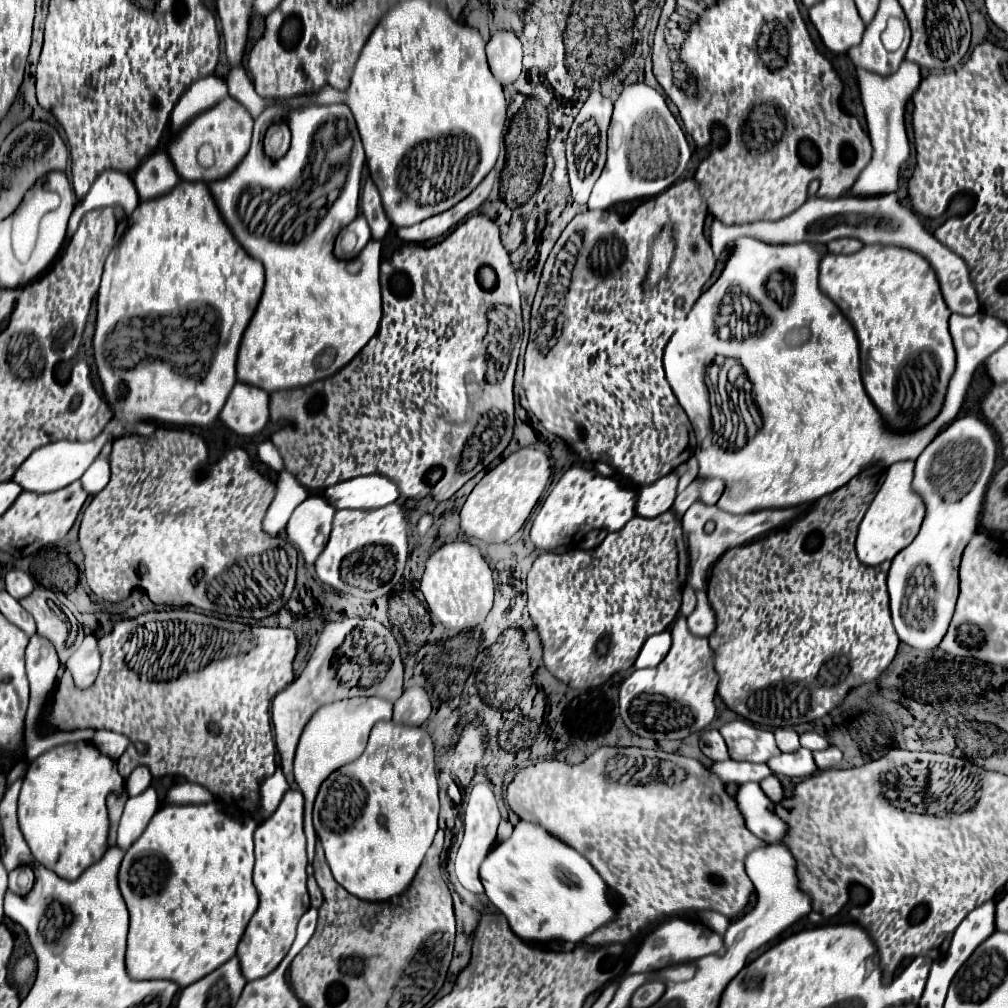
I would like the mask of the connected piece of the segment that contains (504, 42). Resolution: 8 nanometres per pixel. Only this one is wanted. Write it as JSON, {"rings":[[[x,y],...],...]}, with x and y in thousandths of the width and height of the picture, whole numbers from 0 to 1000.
{"rings":[[[495,30],[487,36],[483,42],[483,60],[489,75],[501,85],[509,83],[515,73],[517,73],[517,40],[505,32],[505,30]]]}

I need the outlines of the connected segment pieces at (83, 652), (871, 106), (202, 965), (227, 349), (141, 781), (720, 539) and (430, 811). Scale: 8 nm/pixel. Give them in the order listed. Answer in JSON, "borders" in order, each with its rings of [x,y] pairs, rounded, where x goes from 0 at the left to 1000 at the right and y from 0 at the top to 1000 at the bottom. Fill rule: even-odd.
{"borders":[[[[84,631],[78,645],[64,657],[64,665],[70,667],[76,683],[86,683],[94,677],[98,667],[98,645],[96,645],[96,633]]],[[[896,60],[892,69],[884,75],[868,75],[866,71],[850,69],[850,83],[854,93],[854,103],[860,117],[862,137],[866,141],[866,157],[860,167],[852,173],[848,183],[844,185],[844,192],[850,196],[866,196],[886,192],[892,187],[892,167],[902,157],[904,145],[898,127],[898,107],[908,89],[914,83],[914,67],[908,62]]],[[[213,796],[207,798],[184,798],[184,800],[176,800],[176,798],[168,798],[164,802],[158,802],[158,806],[154,806],[154,810],[150,812],[150,817],[144,821],[144,825],[140,827],[140,831],[126,843],[122,855],[120,855],[120,863],[118,863],[118,881],[122,887],[122,893],[130,909],[128,915],[128,923],[126,928],[126,938],[124,946],[124,956],[126,966],[132,972],[170,972],[174,976],[178,976],[178,980],[184,980],[195,972],[199,972],[201,968],[205,968],[207,964],[211,964],[213,960],[217,960],[219,956],[223,956],[227,950],[233,948],[235,937],[249,913],[249,909],[255,903],[255,883],[251,879],[249,873],[249,865],[251,865],[251,825],[253,825],[255,815],[253,813],[245,813],[245,815],[237,815],[227,812],[223,806],[217,804],[217,800]]],[[[178,181],[170,190],[140,200],[128,215],[124,232],[106,255],[96,294],[94,361],[114,415],[128,421],[154,415],[168,421],[209,423],[235,379],[235,347],[257,302],[261,280],[261,262],[249,256],[231,236],[205,183]],[[193,300],[203,302],[205,312],[195,315],[195,325],[182,325],[182,313],[188,315],[186,306]]],[[[138,760],[130,766],[130,770],[124,774],[124,782],[126,782],[126,788],[128,790],[136,790],[140,788],[146,780],[150,778],[150,768],[144,760]]],[[[688,500],[680,510],[678,510],[678,532],[682,538],[682,550],[684,550],[684,575],[682,579],[693,587],[699,585],[701,575],[703,575],[703,567],[709,562],[709,558],[713,556],[713,552],[717,552],[717,548],[729,544],[729,542],[737,542],[741,538],[747,538],[749,534],[753,534],[755,530],[761,530],[763,526],[783,518],[787,512],[791,512],[795,506],[799,506],[801,502],[795,504],[779,504],[779,506],[757,506],[757,508],[747,508],[747,510],[737,510],[737,512],[729,512],[729,510],[721,510],[715,508],[711,502],[701,502],[701,500]],[[707,516],[709,518],[709,526],[705,530],[701,530],[697,526],[699,518]]],[[[374,716],[366,728],[362,746],[352,756],[328,766],[318,778],[311,802],[311,819],[320,837],[330,871],[346,887],[360,893],[386,893],[402,885],[408,877],[434,825],[436,782],[430,752],[430,736],[422,722]]]]}

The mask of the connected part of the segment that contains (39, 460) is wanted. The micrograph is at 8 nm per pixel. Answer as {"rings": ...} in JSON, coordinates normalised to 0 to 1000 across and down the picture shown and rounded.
{"rings":[[[98,433],[90,438],[51,438],[45,440],[41,444],[37,444],[15,468],[15,478],[29,488],[37,488],[37,490],[47,490],[47,488],[55,488],[61,486],[64,482],[68,482],[70,478],[78,476],[84,466],[92,460],[92,456],[98,452],[100,444],[104,440],[104,435]]]}

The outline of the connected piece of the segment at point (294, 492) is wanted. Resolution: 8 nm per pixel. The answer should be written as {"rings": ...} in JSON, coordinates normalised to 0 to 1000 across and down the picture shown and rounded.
{"rings":[[[279,468],[275,472],[275,490],[273,490],[273,496],[269,500],[269,504],[265,506],[265,512],[261,516],[261,524],[275,532],[285,516],[289,514],[291,506],[307,492],[307,488],[295,478],[293,472],[289,472],[287,468]]]}

